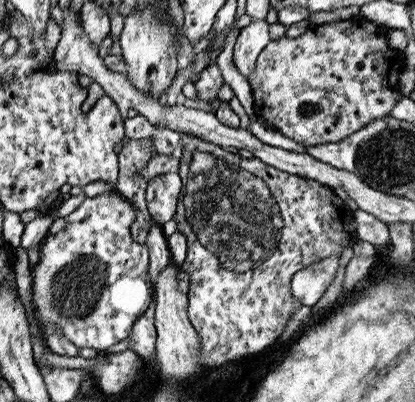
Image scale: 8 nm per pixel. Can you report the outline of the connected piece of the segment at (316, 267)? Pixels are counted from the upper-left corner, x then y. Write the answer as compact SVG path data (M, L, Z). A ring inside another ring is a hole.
M330 255L314 261L308 267L302 267L302 271L296 271L290 283L292 297L296 297L296 301L304 307L314 307L334 281L338 271L338 259L340 255Z

